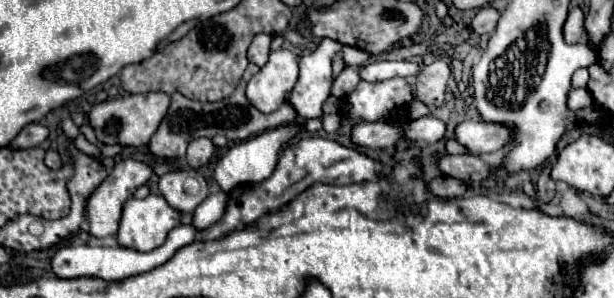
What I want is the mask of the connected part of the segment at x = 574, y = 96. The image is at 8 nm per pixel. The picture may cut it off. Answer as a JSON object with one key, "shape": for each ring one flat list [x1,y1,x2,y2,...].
{"shape":[[573,88,573,90,569,92,567,106,569,106,569,110,579,112,579,110,591,108,591,106,593,106,593,98,591,98,591,94,589,94,589,90,587,90,587,88,577,88,577,90]]}

